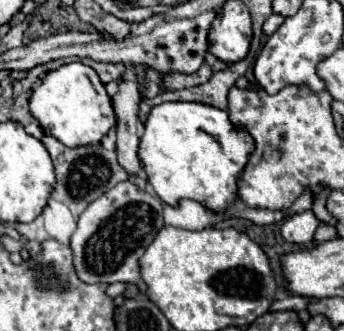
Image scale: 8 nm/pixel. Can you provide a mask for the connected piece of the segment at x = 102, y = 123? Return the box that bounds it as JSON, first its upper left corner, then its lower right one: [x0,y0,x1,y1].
[30,62,116,146]

